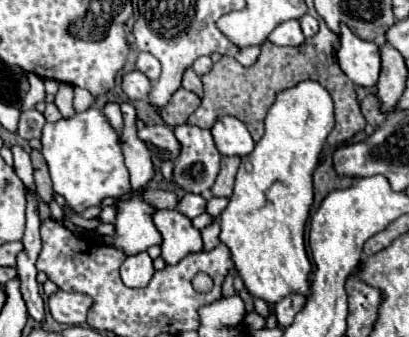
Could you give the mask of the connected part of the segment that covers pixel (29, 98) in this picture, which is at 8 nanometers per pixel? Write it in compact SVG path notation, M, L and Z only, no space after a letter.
M29 73L29 75L27 75L27 79L29 79L29 83L31 83L31 89L29 89L29 93L25 95L25 99L23 99L21 111L33 109L33 107L35 107L39 101L43 101L43 99L45 99L45 87L43 87L43 79L41 79L41 77L37 77L35 73Z

